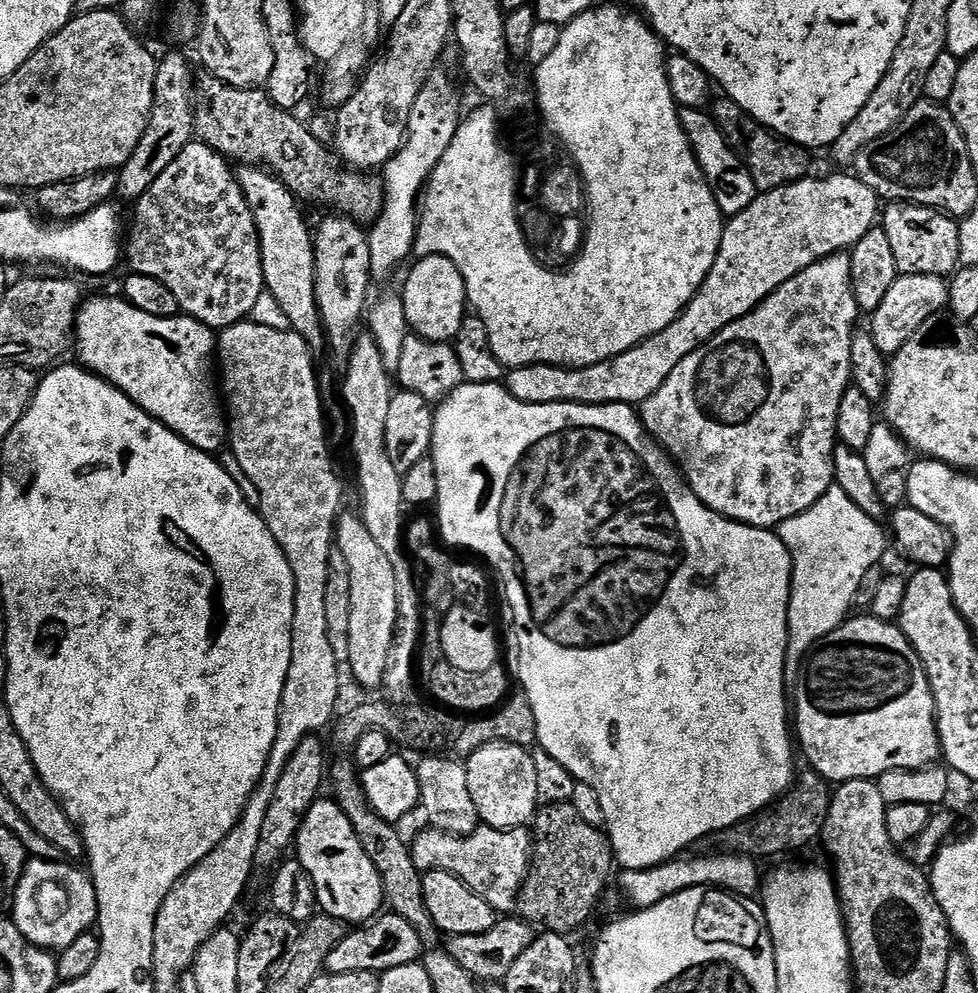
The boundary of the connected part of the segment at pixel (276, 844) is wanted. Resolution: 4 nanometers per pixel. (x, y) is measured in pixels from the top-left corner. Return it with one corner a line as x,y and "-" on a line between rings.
319,735
306,737
298,750
294,750
290,762
286,762
286,770
282,770
278,787
270,796
270,810
266,810
266,819
262,821
262,838
254,854
254,865
257,869
275,869
285,859
284,851
287,848
289,851
295,845
304,815
321,795
320,787
324,784
324,776
326,780
326,768
324,772
324,744
320,739

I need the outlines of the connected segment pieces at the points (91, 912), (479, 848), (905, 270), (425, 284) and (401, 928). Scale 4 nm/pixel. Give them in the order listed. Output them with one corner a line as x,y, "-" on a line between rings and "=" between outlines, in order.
29,859
24,865
24,873
20,876
20,883
16,885
14,899
11,901
11,919
16,925
16,929
25,936
36,948
45,950
57,950
56,948
68,948
71,944
76,944
80,940
80,935
88,927
95,925
98,920
98,909
96,907
96,891
92,885
92,877
87,871
73,866
68,862
55,864
52,860
32,860
=
477,826
469,836
455,836
449,832
427,830
416,841
411,841
414,866
421,874
449,872
478,898
487,902
497,914
512,914
517,911
520,891
524,889
530,871
530,857
534,836
527,827
490,828
=
892,202
883,209
882,227
894,250
896,271
901,276
951,277
961,267
958,250
959,223
945,212
921,204
=
421,256
415,262
404,280
402,293
408,327
424,340
451,342
470,308
462,274
445,256
=
384,914
371,921
367,926
360,926
349,931
348,936
342,938
342,942
338,942
338,946
334,946
334,950
330,950
330,958
324,960
324,972
327,974
354,974
355,972
379,974
386,970
394,970
394,966
415,964
422,956
420,943
422,943
422,937
416,924
412,925
404,916
387,916

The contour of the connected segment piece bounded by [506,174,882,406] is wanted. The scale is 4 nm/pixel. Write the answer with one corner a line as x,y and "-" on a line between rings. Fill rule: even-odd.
855,174
832,176
829,180
812,179
805,178
773,192
759,193
756,201
742,210
742,214
731,217
725,223
720,253
718,258
714,258
714,266
710,266
710,274
706,274
704,285
696,291
695,298
679,318
666,326
666,330
646,338
638,346
612,360
603,360
585,368
569,368
559,364
531,364
513,368
506,376
508,393
518,398
518,402
527,404
643,404
653,396
658,386
662,386
662,382
666,382
666,378
670,378
674,366
678,366
686,354
694,354
694,350
714,338
714,334
726,330
730,322
738,322
738,318
753,312
767,296
778,290
778,286
790,282
794,274
802,274
806,266
814,266
814,262
835,252
848,252
877,223
882,212
881,197

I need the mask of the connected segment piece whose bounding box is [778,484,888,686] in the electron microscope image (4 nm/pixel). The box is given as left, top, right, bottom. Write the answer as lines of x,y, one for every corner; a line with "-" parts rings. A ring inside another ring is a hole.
833,484
814,506
794,518
786,518
778,529
780,541
788,548
792,559
792,593
788,603
788,657
784,663
785,685
795,685
800,677
800,665
819,640
849,619
855,602
855,591
871,567
881,563
888,543
883,525
860,510
841,487

